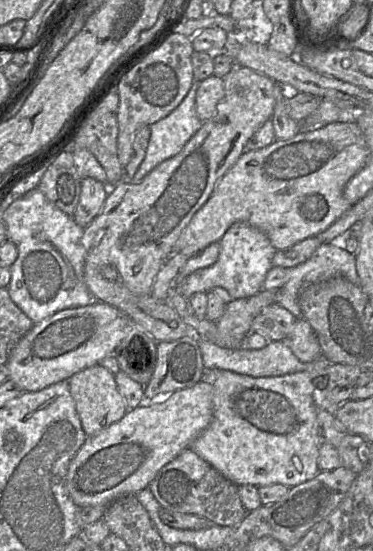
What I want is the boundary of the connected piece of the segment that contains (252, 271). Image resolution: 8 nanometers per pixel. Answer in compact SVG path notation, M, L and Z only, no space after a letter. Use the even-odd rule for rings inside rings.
M237 222L227 230L219 243L220 253L217 261L209 267L196 270L177 285L177 292L185 299L189 300L198 292L208 293L216 287L226 289L234 300L252 296L263 289L277 251L267 235L246 222Z

